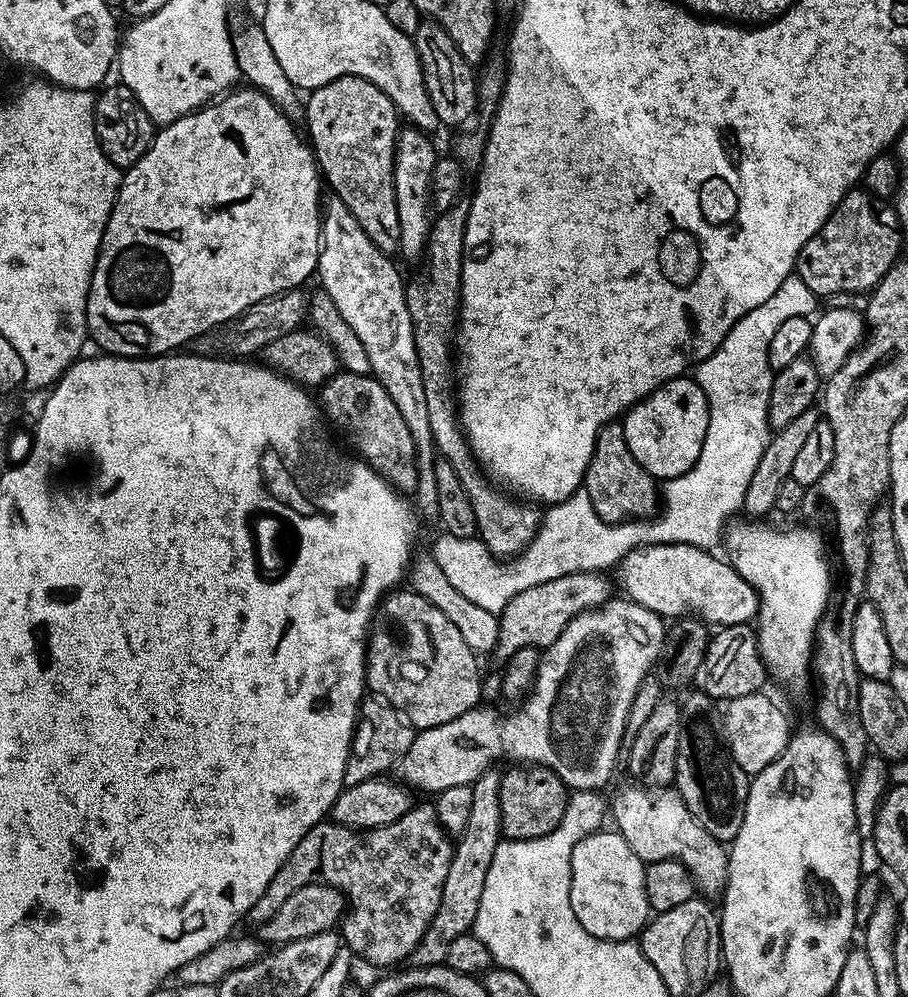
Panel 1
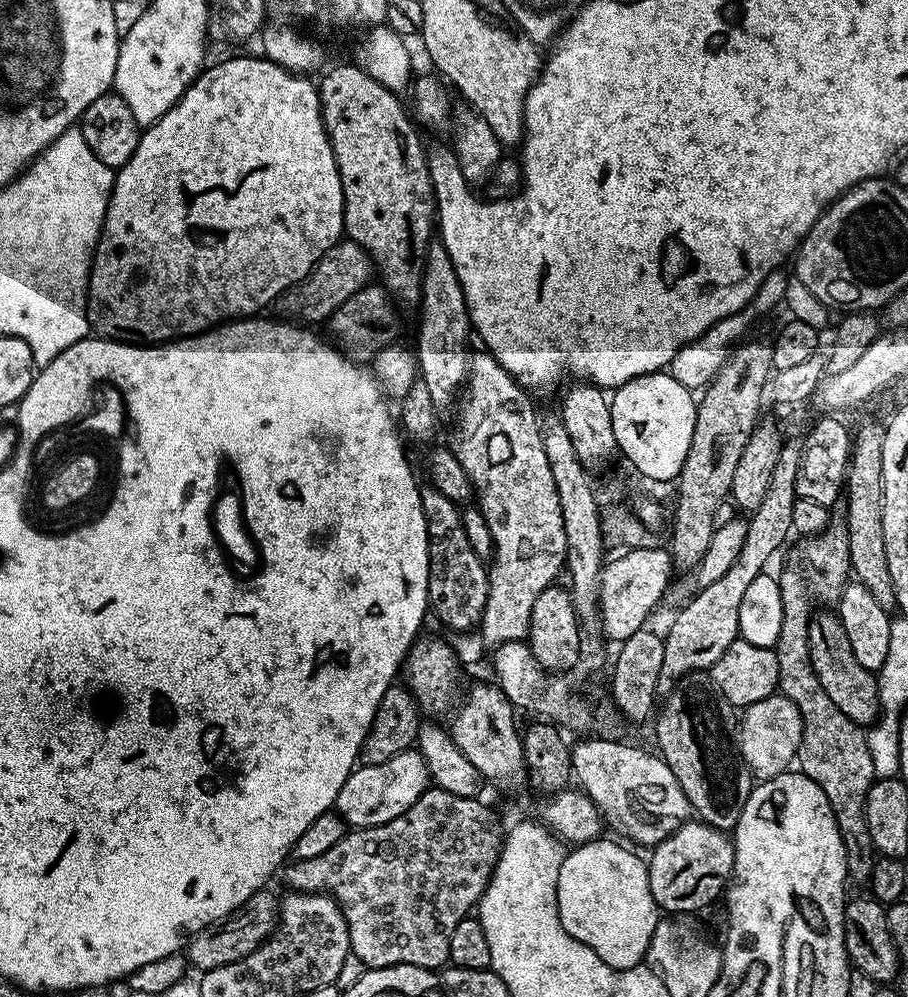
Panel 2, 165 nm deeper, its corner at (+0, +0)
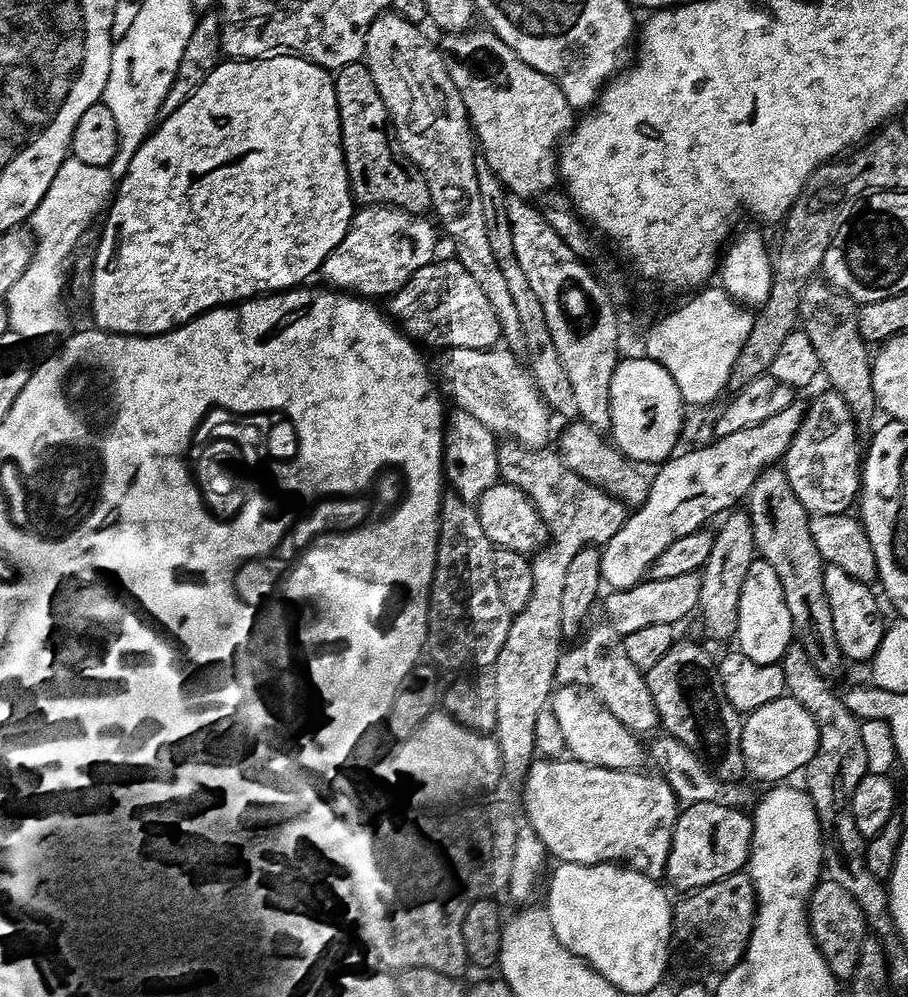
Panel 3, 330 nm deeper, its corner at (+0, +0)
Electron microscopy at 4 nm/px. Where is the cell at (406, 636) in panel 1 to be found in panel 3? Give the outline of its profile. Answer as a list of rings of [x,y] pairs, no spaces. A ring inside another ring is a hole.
[[[537,758],[532,761],[530,770],[524,775],[522,787],[524,787],[524,817],[538,838],[542,838],[542,846],[546,846],[549,857],[555,858],[562,864],[611,864],[613,862],[630,862],[631,867],[637,868],[642,874],[653,878],[665,875],[664,867],[670,858],[670,848],[674,838],[674,826],[676,818],[682,808],[678,803],[674,790],[666,783],[660,774],[644,772],[645,770],[614,770],[606,766],[590,766],[586,762],[578,762],[571,758]]]

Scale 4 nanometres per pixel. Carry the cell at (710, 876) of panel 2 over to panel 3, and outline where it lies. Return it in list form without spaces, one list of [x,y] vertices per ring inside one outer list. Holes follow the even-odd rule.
[[[694,802],[676,818],[670,858],[664,867],[667,883],[672,883],[680,894],[710,886],[710,882],[718,882],[718,878],[741,871],[747,865],[750,853],[752,818],[747,811],[718,806],[718,802]]]

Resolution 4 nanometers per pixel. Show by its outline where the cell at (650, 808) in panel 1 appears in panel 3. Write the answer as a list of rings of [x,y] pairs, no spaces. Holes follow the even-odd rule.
[[[568,684],[565,688],[557,687],[550,697],[550,707],[554,718],[558,718],[562,735],[566,737],[566,752],[578,762],[586,762],[590,766],[606,766],[614,770],[636,770],[646,760],[646,748],[640,745],[641,737],[631,732],[610,710],[583,687],[575,688]]]

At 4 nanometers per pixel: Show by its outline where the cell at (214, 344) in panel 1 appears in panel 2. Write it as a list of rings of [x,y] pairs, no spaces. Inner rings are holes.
[[[347,238],[341,239],[333,248],[322,254],[320,261],[312,267],[308,277],[295,288],[287,288],[278,298],[279,315],[304,326],[323,325],[358,290],[362,290],[373,279],[372,257],[362,246]]]

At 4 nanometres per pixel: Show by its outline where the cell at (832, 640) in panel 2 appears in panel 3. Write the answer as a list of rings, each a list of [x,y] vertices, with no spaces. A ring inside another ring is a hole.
[[[773,466],[761,473],[748,495],[746,511],[754,526],[754,542],[758,556],[774,566],[793,620],[795,639],[806,650],[810,662],[825,678],[833,678],[846,664],[844,651],[838,646],[838,634],[834,634],[834,614],[830,614],[830,602],[824,585],[824,559],[810,538],[810,513],[798,501],[790,489],[783,469]]]

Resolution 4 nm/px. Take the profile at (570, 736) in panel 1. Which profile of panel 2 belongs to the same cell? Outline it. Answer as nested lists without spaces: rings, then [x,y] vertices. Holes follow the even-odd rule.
[[[409,750],[390,758],[390,762],[382,762],[378,766],[365,764],[357,767],[338,790],[335,811],[344,819],[345,825],[353,829],[373,828],[379,824],[398,818],[398,814],[406,814],[414,802],[430,787],[430,777],[426,762],[417,750]]]

